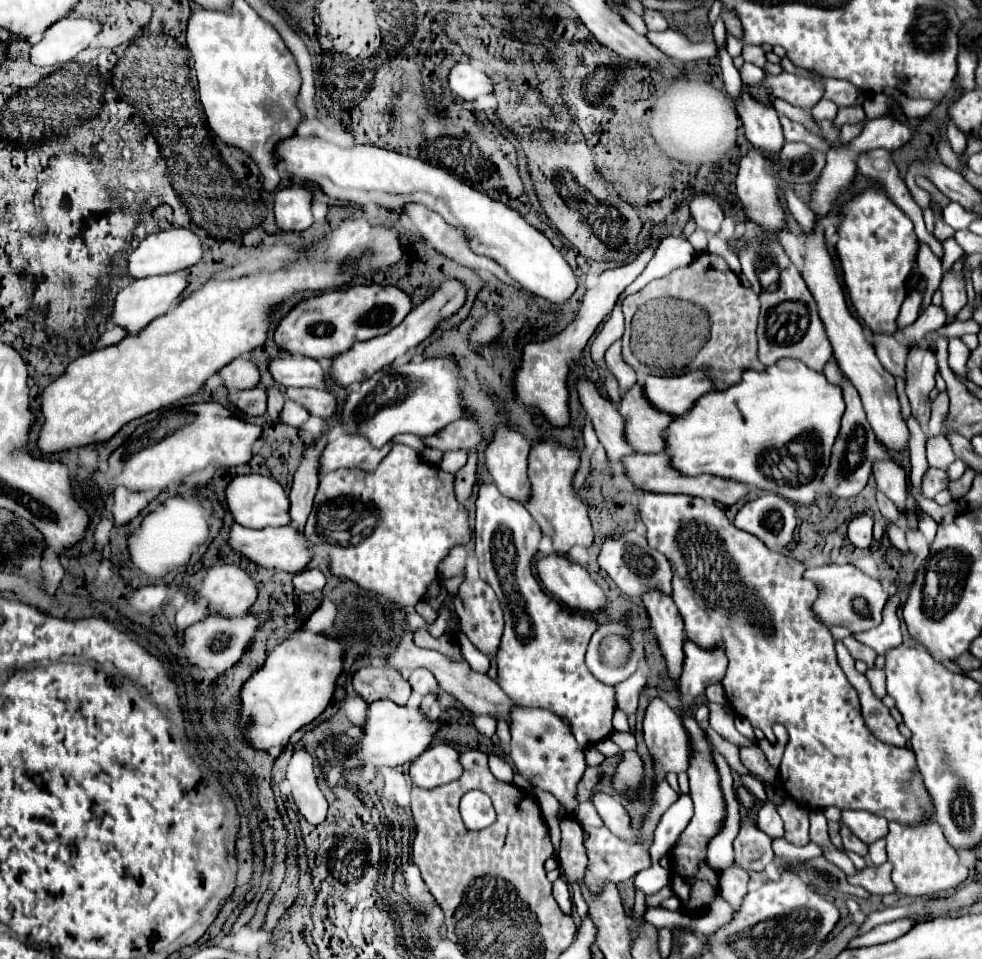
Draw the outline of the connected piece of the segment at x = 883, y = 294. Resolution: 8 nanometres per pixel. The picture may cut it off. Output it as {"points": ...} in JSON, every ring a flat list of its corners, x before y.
{"points":[[876,186,866,188,848,200,838,216,836,254,850,300,872,332,894,334,898,310,910,292,908,282,918,252,912,220]]}

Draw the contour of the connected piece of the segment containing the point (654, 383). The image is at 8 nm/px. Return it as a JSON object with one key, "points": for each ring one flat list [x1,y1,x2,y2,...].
{"points":[[688,372,682,376,646,376,644,398,656,406,656,410,668,410,668,414,682,416,692,404,714,390,710,378,704,372]]}

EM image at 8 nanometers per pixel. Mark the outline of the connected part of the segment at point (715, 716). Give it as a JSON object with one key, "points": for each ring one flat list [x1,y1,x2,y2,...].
{"points":[[708,702,708,708,710,708,710,726,722,736,726,738,728,742,736,744,736,746,744,746,744,744,752,744,748,738,740,736,738,730,734,728,734,714,728,712,722,704,714,704,714,702]]}

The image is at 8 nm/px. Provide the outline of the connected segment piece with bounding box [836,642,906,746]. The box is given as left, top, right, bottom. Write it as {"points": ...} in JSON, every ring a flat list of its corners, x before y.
{"points":[[836,642,836,654,838,654,838,664,844,670,848,682,856,688,858,698,860,698,860,708,862,708,862,718,866,722,866,728,882,742,892,744,892,746,906,746,906,738,898,732,896,720,890,716,888,708,882,704,880,698,876,698,870,690,870,684,864,674,860,674,854,668,854,658,846,650,842,642]]}

